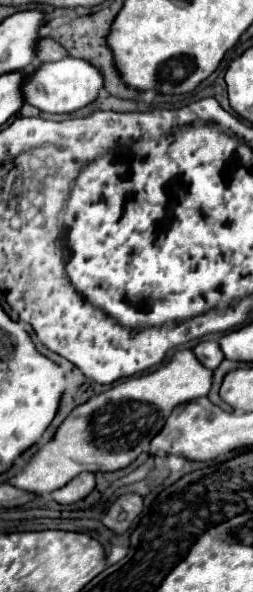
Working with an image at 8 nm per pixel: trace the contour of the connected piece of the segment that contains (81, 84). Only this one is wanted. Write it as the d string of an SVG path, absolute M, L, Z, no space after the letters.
M65 58L59 62L45 62L41 64L31 78L25 82L23 86L23 96L25 102L29 102L31 106L43 110L43 112L51 112L51 114L69 114L75 112L83 106L87 106L89 102L93 102L97 98L97 94L103 88L103 74L99 68L95 68L91 62L81 60L81 58Z

